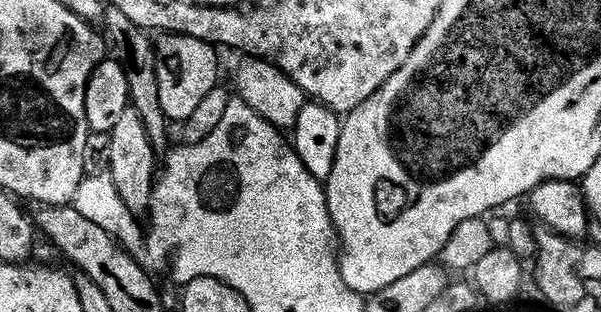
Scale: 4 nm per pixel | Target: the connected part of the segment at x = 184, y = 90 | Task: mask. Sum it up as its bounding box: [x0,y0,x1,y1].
[155,33,217,122]

